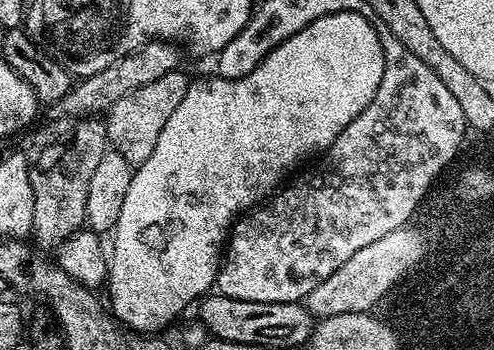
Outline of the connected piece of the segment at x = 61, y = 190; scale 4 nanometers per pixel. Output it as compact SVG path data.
M58 117L57 122L49 122L42 130L34 129L33 143L27 149L29 160L29 179L33 193L33 229L32 237L49 252L56 251L63 240L86 225L85 209L87 208L87 184L91 184L91 175L95 173L99 160L103 160L107 149L105 124L100 117L63 118Z

